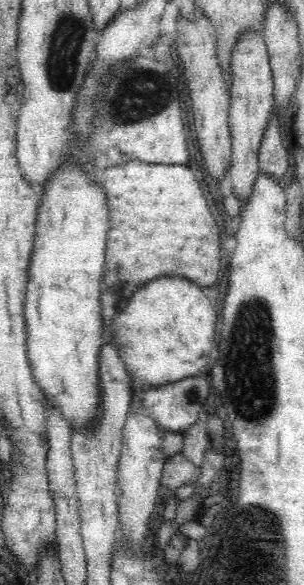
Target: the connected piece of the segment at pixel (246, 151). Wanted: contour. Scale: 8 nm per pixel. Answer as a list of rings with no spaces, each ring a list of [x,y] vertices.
[[[252,31],[243,35],[231,51],[233,57],[229,67],[231,68],[231,85],[228,91],[230,96],[228,122],[230,123],[232,158],[229,171],[232,191],[242,205],[245,201],[249,201],[251,189],[259,175],[259,147],[273,105],[273,76],[267,51],[263,35],[252,33]]]

